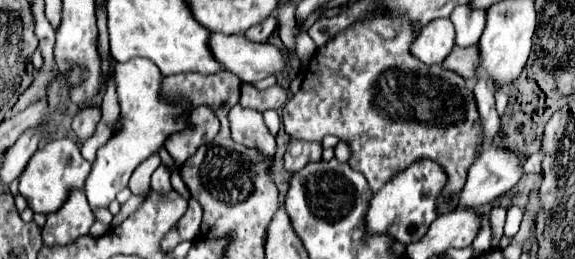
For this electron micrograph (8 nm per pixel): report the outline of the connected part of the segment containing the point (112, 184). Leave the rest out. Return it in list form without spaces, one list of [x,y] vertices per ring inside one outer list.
[[[135,58],[123,64],[115,64],[115,86],[117,86],[117,96],[119,96],[119,106],[123,114],[121,130],[97,152],[97,160],[93,162],[93,170],[87,176],[85,182],[85,194],[89,200],[91,210],[97,208],[107,208],[109,202],[115,200],[117,192],[121,192],[133,170],[149,158],[153,152],[159,150],[159,146],[167,140],[167,136],[183,130],[187,126],[187,116],[183,116],[183,104],[169,104],[159,98],[161,90],[161,72],[151,64],[147,58]]]

